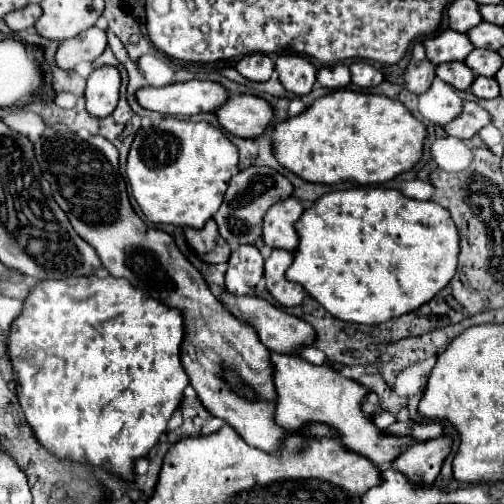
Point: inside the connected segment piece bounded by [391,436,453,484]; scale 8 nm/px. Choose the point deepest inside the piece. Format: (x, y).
(422, 461)

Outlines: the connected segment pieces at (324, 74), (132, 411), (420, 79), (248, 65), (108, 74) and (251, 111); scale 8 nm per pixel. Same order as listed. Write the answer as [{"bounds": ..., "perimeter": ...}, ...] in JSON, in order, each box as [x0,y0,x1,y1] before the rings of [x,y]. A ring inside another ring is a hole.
[{"bounds":[317,64,351,90],"perimeter":[[[335,64],[335,66],[323,66],[317,72],[317,82],[325,88],[331,90],[339,90],[345,88],[351,82],[351,74],[349,74],[349,66],[345,64]]]},{"bounds":[7,276,189,482],"perimeter":[[[89,276],[89,278],[65,278],[65,280],[41,280],[25,296],[21,314],[13,320],[13,324],[9,328],[9,346],[7,346],[9,348],[7,354],[9,354],[11,366],[15,372],[15,380],[17,380],[17,398],[19,398],[25,420],[27,420],[29,428],[33,430],[37,442],[43,444],[45,448],[49,448],[49,452],[59,460],[69,460],[69,462],[77,462],[77,464],[91,464],[97,468],[107,464],[107,472],[111,472],[127,482],[133,482],[135,460],[149,456],[149,452],[157,446],[159,436],[165,432],[169,418],[179,408],[181,398],[183,398],[183,390],[189,384],[189,376],[183,370],[181,356],[179,356],[181,342],[183,342],[183,316],[181,316],[181,312],[167,308],[159,300],[149,298],[145,292],[131,286],[123,278]]]},{"bounds":[403,42,435,96],"perimeter":[[[417,42],[411,50],[411,62],[405,70],[403,80],[405,80],[405,88],[417,96],[427,92],[431,82],[435,80],[435,66],[427,60],[425,48],[421,42]]]},{"bounds":[237,54,273,82],"perimeter":[[[249,54],[237,62],[237,72],[253,82],[265,82],[273,74],[273,62],[267,54]]]},{"bounds":[85,66,121,118],"perimeter":[[[103,66],[93,70],[93,74],[87,78],[87,90],[85,90],[89,116],[107,118],[117,106],[119,86],[121,86],[121,76],[117,68]]]},{"bounds":[215,94,273,138],"perimeter":[[[231,94],[215,112],[221,128],[239,138],[259,136],[273,120],[273,108],[253,94]]]}]

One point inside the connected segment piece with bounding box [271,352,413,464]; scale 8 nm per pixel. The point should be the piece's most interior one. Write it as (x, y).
(307, 394)

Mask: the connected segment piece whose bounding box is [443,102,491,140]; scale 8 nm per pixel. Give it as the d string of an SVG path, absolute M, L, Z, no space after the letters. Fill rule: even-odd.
M465 102L461 114L459 114L453 122L445 124L443 130L445 130L449 136L453 136L453 138L465 140L465 138L475 136L475 134L479 132L479 128L483 128L483 126L489 124L489 122L491 122L491 116L489 116L479 104L475 104L475 102Z

